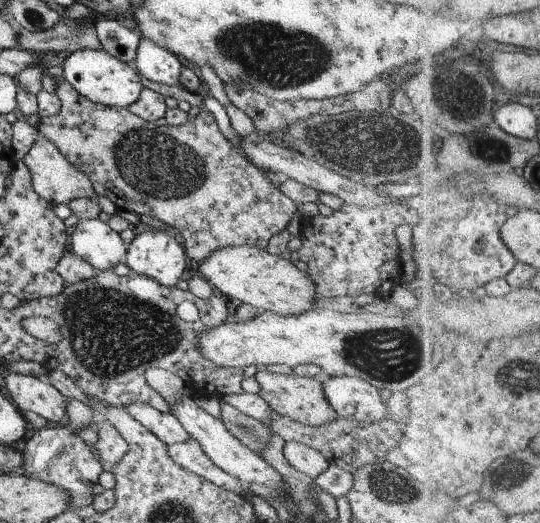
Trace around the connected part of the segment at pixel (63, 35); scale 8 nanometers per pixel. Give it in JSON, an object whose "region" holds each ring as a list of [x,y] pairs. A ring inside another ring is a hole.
{"region":[[[60,17],[52,28],[42,32],[29,33],[22,27],[17,27],[17,48],[40,55],[49,51],[66,51],[67,54],[70,54],[78,49],[102,49],[96,39],[92,24],[86,22],[82,25],[79,20],[70,20],[63,17]]]}

